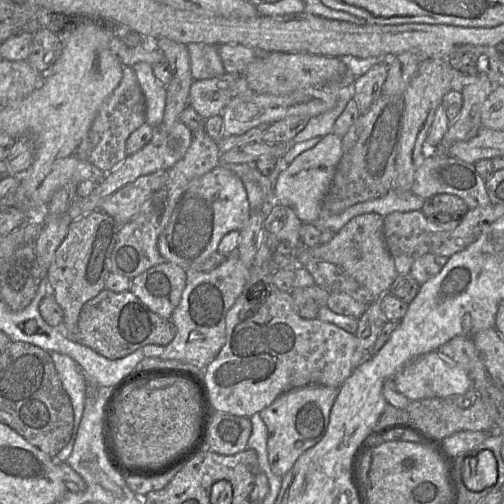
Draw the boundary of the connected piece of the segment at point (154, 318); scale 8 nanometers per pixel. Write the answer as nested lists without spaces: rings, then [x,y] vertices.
[[[107,288],[86,302],[80,312],[76,337],[81,344],[108,359],[124,358],[146,345],[166,346],[175,337],[175,326],[152,312],[131,291],[113,292]]]

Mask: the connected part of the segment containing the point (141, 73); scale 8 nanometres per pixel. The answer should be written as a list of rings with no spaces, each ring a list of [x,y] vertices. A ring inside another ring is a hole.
[[[138,62],[132,68],[145,97],[146,122],[154,129],[163,121],[166,105],[165,85],[155,77],[149,63]]]

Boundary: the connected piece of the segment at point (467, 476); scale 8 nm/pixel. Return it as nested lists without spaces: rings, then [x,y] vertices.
[[[482,451],[472,458],[465,458],[461,466],[462,481],[472,491],[492,485],[497,479],[497,464],[490,451]]]

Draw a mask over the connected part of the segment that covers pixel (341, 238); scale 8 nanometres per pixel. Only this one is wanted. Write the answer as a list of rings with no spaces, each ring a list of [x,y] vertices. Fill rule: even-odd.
[[[364,213],[352,218],[326,244],[309,249],[314,258],[333,263],[354,278],[360,286],[376,299],[389,292],[398,272],[395,269],[384,236],[383,217],[376,213]]]

